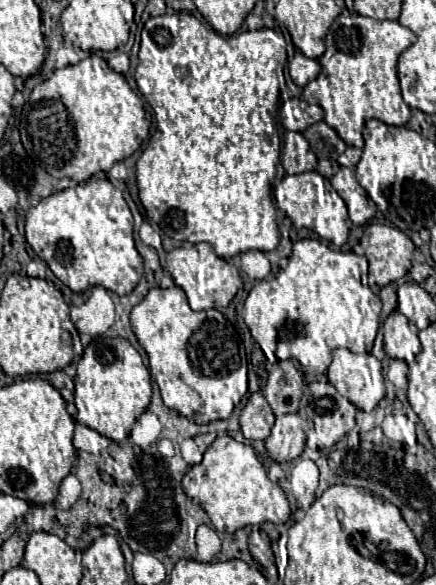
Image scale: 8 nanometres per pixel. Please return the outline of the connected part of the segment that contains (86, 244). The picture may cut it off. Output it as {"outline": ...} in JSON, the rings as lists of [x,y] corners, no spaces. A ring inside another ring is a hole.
{"outline":[[[93,177],[91,181],[81,183],[81,185],[73,187],[73,189],[65,189],[65,191],[59,191],[59,193],[53,193],[53,195],[41,199],[35,207],[31,207],[31,209],[27,211],[25,216],[25,238],[27,243],[31,245],[31,249],[39,255],[39,259],[43,259],[43,261],[49,265],[49,269],[55,273],[55,277],[57,277],[61,283],[65,283],[65,285],[67,285],[71,291],[75,291],[75,293],[83,293],[87,287],[101,285],[101,287],[105,287],[105,289],[109,289],[109,291],[113,291],[113,293],[117,293],[117,295],[129,295],[129,293],[135,289],[135,285],[137,285],[137,281],[141,279],[141,275],[143,275],[143,257],[139,255],[139,251],[135,249],[135,243],[133,243],[133,215],[131,215],[127,203],[125,203],[121,191],[119,191],[117,187],[113,187],[107,179],[99,181],[97,177]]]}

